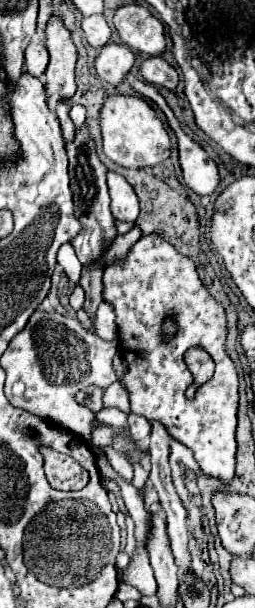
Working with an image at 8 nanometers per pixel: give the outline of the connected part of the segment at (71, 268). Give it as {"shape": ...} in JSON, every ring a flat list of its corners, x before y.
{"shape":[[65,243,59,247,59,253,57,253,57,263,63,267,63,271,67,273,67,277,77,283,79,281,79,275,81,275,81,269,83,265,79,263,77,255,75,255,75,249,71,243]]}

